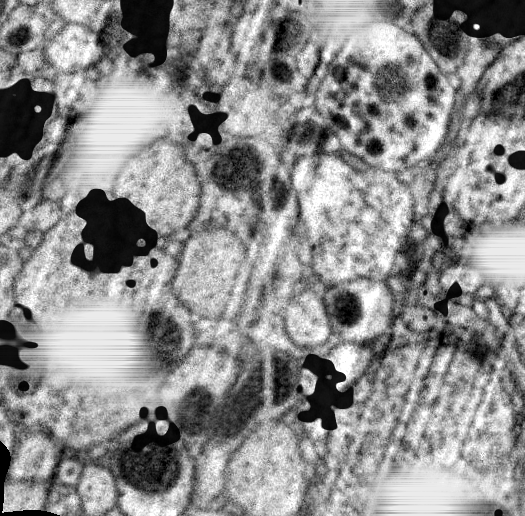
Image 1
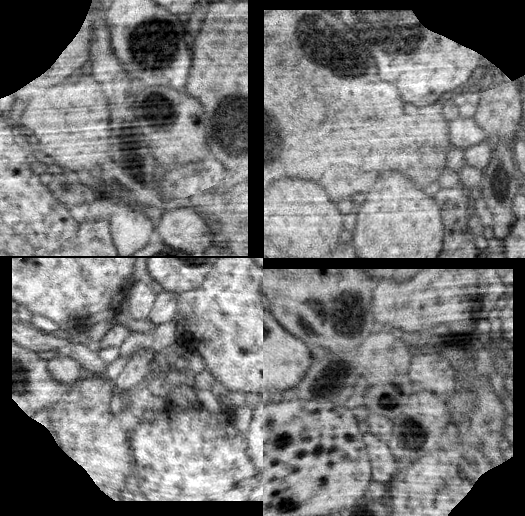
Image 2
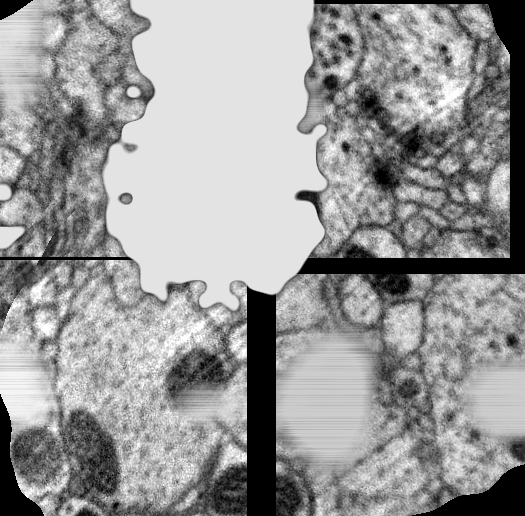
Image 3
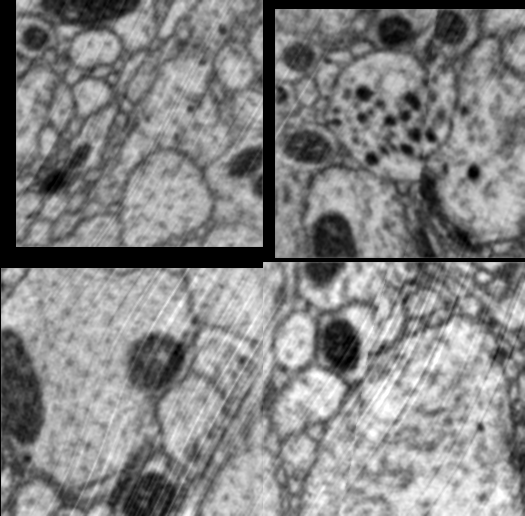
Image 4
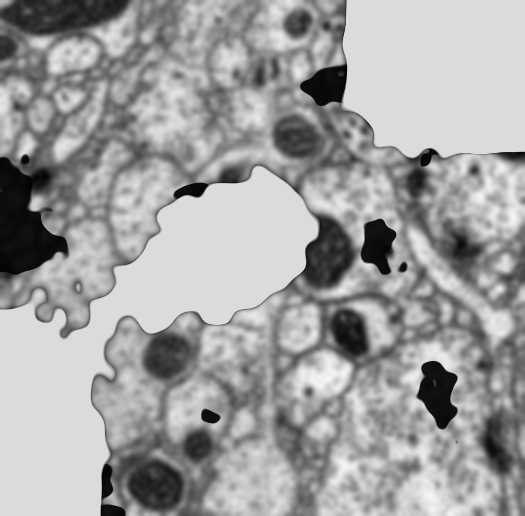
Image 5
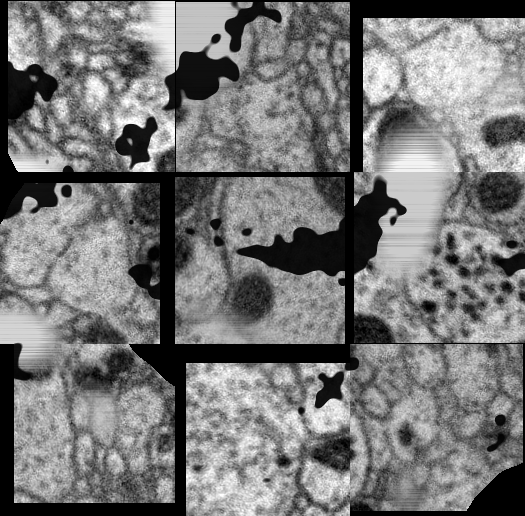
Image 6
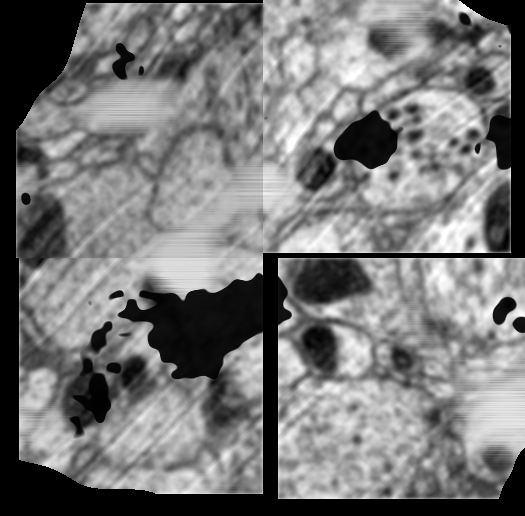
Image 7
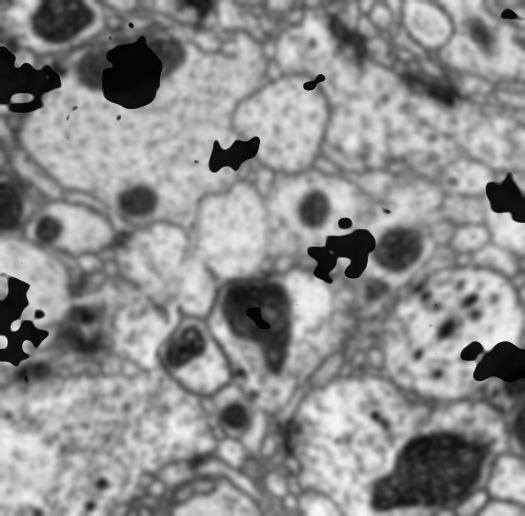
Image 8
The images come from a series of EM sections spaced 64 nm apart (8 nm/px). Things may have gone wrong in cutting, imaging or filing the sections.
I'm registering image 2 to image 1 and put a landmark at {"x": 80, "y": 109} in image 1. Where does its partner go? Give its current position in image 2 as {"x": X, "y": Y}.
{"x": 514, "y": 236}

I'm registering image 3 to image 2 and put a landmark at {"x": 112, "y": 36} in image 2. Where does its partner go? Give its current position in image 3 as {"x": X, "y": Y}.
{"x": 310, "y": 515}

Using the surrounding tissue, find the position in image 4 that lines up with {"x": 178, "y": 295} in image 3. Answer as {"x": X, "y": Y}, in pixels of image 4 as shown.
{"x": 166, "y": 277}

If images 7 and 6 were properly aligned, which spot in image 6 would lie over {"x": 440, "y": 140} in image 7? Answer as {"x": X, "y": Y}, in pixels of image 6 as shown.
{"x": 474, "y": 305}

